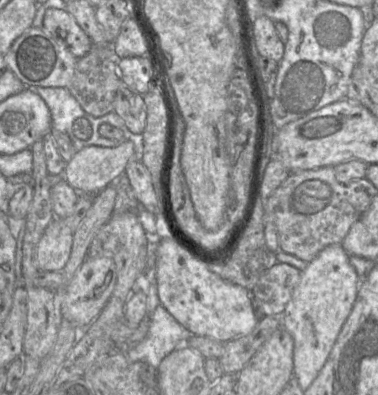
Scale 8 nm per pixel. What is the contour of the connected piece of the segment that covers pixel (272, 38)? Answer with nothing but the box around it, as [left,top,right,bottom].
[253,16,285,62]

